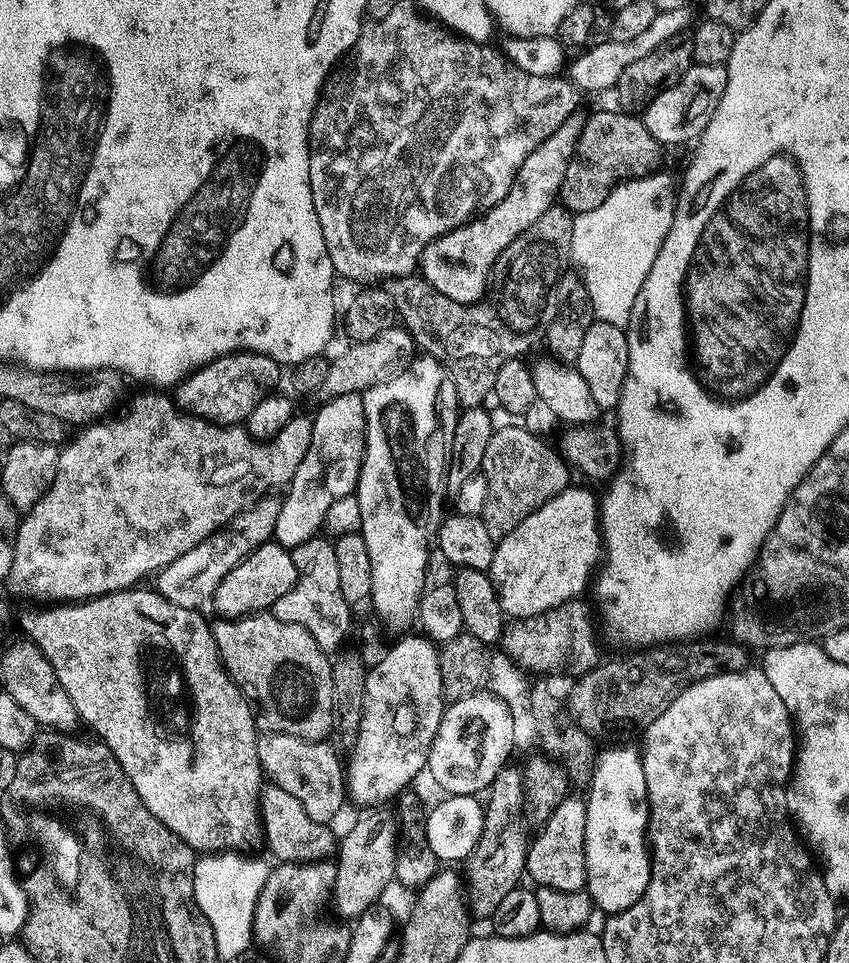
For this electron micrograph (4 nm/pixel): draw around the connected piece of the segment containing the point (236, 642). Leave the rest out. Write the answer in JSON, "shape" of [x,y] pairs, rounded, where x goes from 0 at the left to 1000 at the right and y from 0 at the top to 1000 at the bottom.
{"shape":[[[319,634],[284,640],[282,644],[254,642],[249,645],[250,657],[259,686],[269,702],[277,708],[304,740],[302,754],[306,760],[346,762],[357,768],[382,768],[393,760],[396,726],[391,715],[391,693],[388,678],[370,667],[370,663],[356,650],[332,646]]]}

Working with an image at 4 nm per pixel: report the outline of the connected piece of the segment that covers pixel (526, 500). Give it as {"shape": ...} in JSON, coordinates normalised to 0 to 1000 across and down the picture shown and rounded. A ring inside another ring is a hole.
{"shape":[[[589,442],[581,448],[577,463],[572,463],[572,476],[568,487],[575,510],[568,539],[572,542],[572,551],[577,553],[577,559],[585,563],[596,559],[596,555],[601,555],[601,550],[605,550],[605,546],[610,546],[610,542],[615,542],[615,538],[624,538],[624,534],[629,534],[629,530],[634,530],[634,525],[648,521],[648,517],[663,511],[671,503],[671,498],[669,498],[671,488],[665,479],[651,466],[650,470],[629,450],[608,443]]]}

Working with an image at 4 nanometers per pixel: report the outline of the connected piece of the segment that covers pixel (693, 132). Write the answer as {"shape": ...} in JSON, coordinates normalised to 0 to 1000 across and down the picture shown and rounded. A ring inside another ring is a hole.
{"shape":[[[816,65],[813,73],[808,73],[806,80],[794,89],[781,91],[771,102],[764,104],[756,113],[759,133],[773,148],[779,152],[786,150],[806,150],[819,146],[829,132],[836,127],[841,114],[846,114],[846,106],[850,106],[850,98],[855,93],[856,70],[827,69]]]}

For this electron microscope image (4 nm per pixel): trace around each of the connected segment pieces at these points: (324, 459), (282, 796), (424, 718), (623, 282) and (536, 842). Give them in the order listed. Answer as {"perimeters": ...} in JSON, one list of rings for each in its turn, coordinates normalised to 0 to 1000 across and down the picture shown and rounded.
{"perimeters":[[[[423,407],[382,415],[372,432],[366,433],[365,467],[346,492],[330,519],[322,558],[340,571],[369,560],[379,549],[384,532],[398,517],[416,514],[424,498],[424,485],[431,481],[431,434],[429,413]]],[[[312,813],[306,820],[304,840],[309,848],[310,875],[316,875],[316,881],[326,889],[326,894],[364,897],[367,893],[388,892],[397,884],[398,868],[390,864],[392,861],[385,856],[370,854],[370,849],[356,841],[356,833],[337,825],[332,816]]],[[[498,658],[476,660],[443,691],[432,695],[429,704],[429,745],[423,766],[416,774],[417,789],[410,793],[410,816],[412,825],[426,835],[448,837],[451,831],[463,832],[481,814],[504,796],[504,784],[516,754],[523,745],[523,697],[518,691],[518,673]]],[[[774,177],[727,191],[709,210],[709,214],[700,214],[700,218],[682,221],[675,227],[671,270],[676,278],[678,274],[683,281],[678,282],[687,292],[691,314],[696,317],[702,332],[713,332],[728,341],[739,342],[751,301],[756,301],[756,293],[761,293],[761,285],[766,285],[766,276],[770,276],[770,268],[775,268],[775,260],[792,234],[797,202],[794,191],[792,195],[790,185],[782,177]]],[[[669,826],[654,841],[640,853],[636,865],[630,865],[629,871],[622,877],[621,913],[628,919],[653,924],[689,925],[693,913],[690,912],[690,831],[687,826]]]]}

